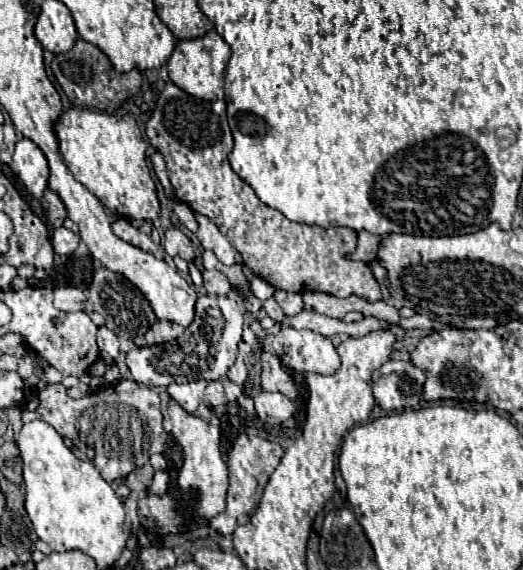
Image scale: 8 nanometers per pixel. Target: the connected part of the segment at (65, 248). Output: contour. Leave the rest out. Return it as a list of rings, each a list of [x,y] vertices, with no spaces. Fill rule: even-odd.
[[[60,227],[52,233],[52,247],[58,255],[70,255],[78,247],[78,237],[70,229]]]

